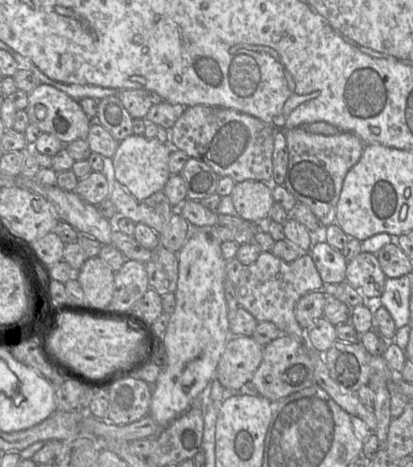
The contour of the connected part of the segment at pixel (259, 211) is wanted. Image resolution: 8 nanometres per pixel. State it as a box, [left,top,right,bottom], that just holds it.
[229,180,274,223]

